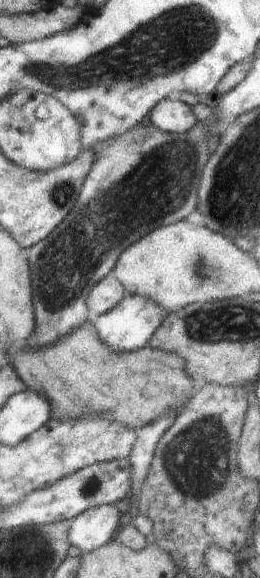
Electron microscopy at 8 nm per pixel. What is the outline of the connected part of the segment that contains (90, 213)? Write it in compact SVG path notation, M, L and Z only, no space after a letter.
M214 115L205 122L197 121L187 132L179 134L166 133L154 126L146 128L140 123L124 135L93 145L90 151L95 153L95 162L84 179L74 207L64 221L50 232L50 239L44 238L44 241L29 248L28 263L36 319L33 333L24 343L28 348L50 346L78 330L91 317L87 295L101 279L112 274L118 256L149 231L178 223L198 209L198 183L210 157L208 143L212 137L220 137L224 127L225 122L217 122Z

